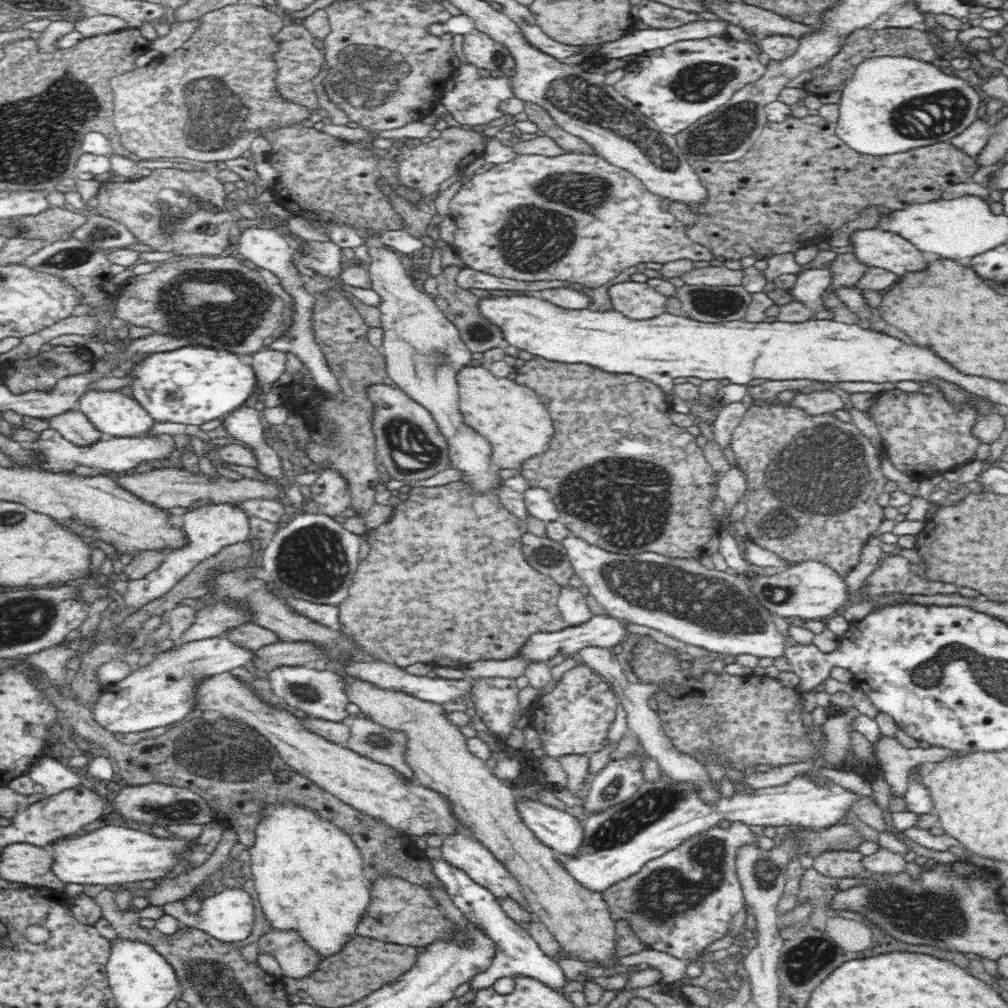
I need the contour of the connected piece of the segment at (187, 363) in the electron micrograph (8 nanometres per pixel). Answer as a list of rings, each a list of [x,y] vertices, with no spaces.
[[[201,342],[200,344],[191,344],[190,346],[183,347],[178,351],[171,352],[162,352],[154,355],[150,355],[149,357],[144,358],[142,362],[136,364],[136,366],[132,366],[128,372],[132,377],[133,381],[130,384],[132,387],[133,394],[132,396],[140,402],[143,408],[151,415],[151,418],[155,422],[167,422],[167,423],[180,423],[185,425],[202,425],[204,423],[208,423],[215,419],[220,419],[221,417],[226,417],[233,411],[242,408],[245,406],[246,402],[254,396],[254,392],[257,391],[257,387],[260,386],[259,381],[257,380],[257,373],[250,367],[246,366],[246,364],[242,364],[240,358],[234,355],[233,353],[227,351],[218,351],[215,349],[204,348]]]

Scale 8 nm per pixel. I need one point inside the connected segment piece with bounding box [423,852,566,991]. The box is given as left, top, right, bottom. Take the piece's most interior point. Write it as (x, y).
(515, 953)

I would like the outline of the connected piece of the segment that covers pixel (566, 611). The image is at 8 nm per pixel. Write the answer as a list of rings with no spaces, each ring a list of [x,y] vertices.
[[[571,585],[561,587],[557,600],[559,615],[567,627],[578,627],[593,617],[592,610],[586,603],[585,595]]]

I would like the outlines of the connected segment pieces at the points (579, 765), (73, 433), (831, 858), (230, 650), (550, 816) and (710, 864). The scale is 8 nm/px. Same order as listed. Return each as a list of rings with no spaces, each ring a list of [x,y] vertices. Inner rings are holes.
[[[569,754],[558,757],[564,772],[566,772],[566,790],[574,796],[586,799],[590,778],[590,755]]]
[[[74,409],[64,414],[50,416],[50,418],[44,416],[39,419],[44,420],[51,430],[58,432],[74,444],[89,445],[105,436],[82,412]]]
[[[824,850],[814,857],[814,868],[827,877],[856,878],[865,876],[866,871],[860,863],[862,854],[853,850]]]
[[[228,637],[206,638],[175,645],[172,652],[150,658],[146,668],[132,670],[120,682],[106,685],[92,706],[94,722],[114,736],[168,726],[185,718],[192,710],[195,684],[206,675],[228,672],[256,662],[256,650],[246,649]]]
[[[520,795],[515,798],[525,826],[551,851],[572,859],[581,854],[585,836],[582,821],[571,815],[569,810],[556,810],[542,802],[523,800]]]
[[[742,823],[728,828],[712,828],[686,840],[663,856],[648,860],[641,870],[604,890],[612,920],[626,920],[646,948],[665,952],[680,959],[694,959],[713,942],[726,934],[734,916],[745,907],[745,897],[737,874],[737,857],[742,847],[757,846],[757,835]]]

